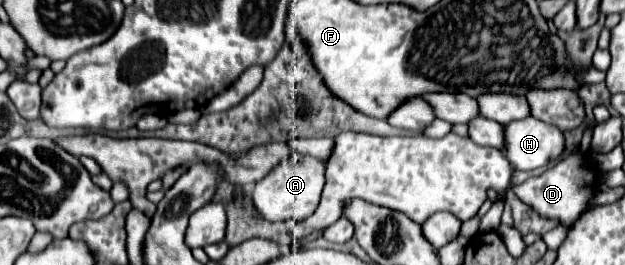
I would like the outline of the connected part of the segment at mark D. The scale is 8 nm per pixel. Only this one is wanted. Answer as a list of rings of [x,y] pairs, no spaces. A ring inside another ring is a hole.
[[[574,154],[570,158],[564,158],[564,160],[556,162],[556,164],[552,164],[544,174],[534,176],[534,178],[526,180],[524,184],[516,186],[514,192],[518,194],[518,198],[522,202],[532,206],[538,214],[542,214],[546,218],[560,220],[564,224],[572,224],[586,210],[586,202],[594,194],[594,186],[596,186],[594,182],[596,180],[598,180],[598,170],[594,172],[594,168],[584,168],[584,160],[580,160]]]

